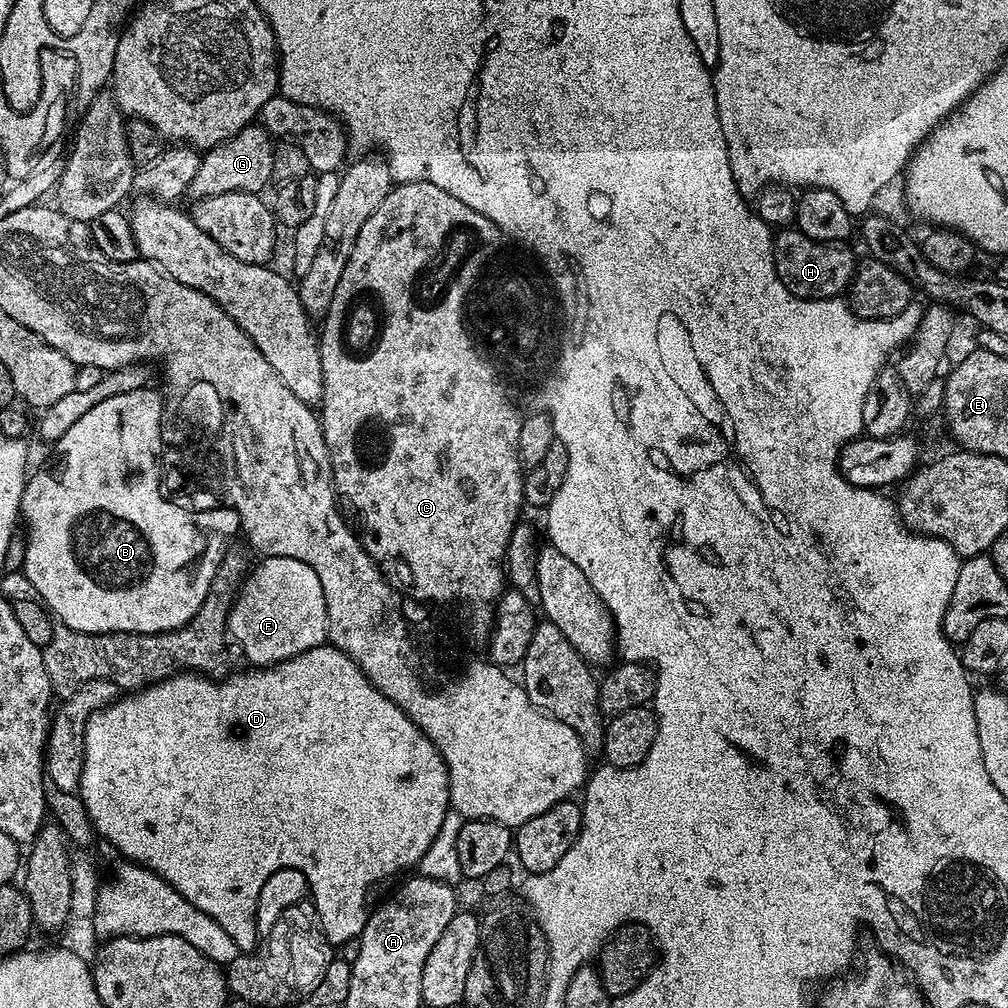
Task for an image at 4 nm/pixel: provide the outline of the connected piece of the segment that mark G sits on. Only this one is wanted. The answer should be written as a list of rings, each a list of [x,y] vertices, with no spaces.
[[[259,126],[243,128],[234,138],[218,146],[207,149],[200,157],[198,174],[194,174],[190,192],[193,197],[213,196],[227,192],[263,193],[263,188],[270,184],[274,170],[273,137]]]

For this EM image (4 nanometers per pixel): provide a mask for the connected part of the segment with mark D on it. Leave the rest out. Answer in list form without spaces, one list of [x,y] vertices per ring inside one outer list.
[[[331,643],[319,644],[314,650],[306,650],[280,664],[256,666],[248,671],[252,672],[228,676],[221,684],[207,680],[204,674],[178,672],[159,684],[121,695],[112,704],[95,712],[86,722],[84,731],[84,765],[78,789],[89,822],[95,835],[105,836],[121,852],[119,855],[123,859],[157,872],[166,883],[174,886],[174,890],[178,890],[178,894],[182,894],[182,898],[186,898],[186,902],[214,918],[218,926],[234,938],[241,953],[249,953],[254,948],[254,905],[260,892],[265,891],[266,873],[276,868],[306,870],[318,928],[331,945],[355,941],[382,897],[397,883],[396,876],[403,877],[404,868],[415,869],[430,842],[434,842],[438,835],[442,818],[446,818],[450,811],[446,762],[423,730],[390,698],[383,696],[352,659],[342,654],[342,650],[333,648]]]

